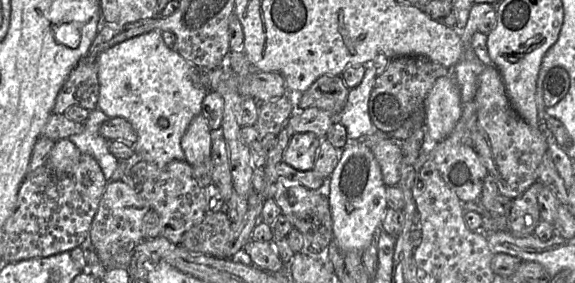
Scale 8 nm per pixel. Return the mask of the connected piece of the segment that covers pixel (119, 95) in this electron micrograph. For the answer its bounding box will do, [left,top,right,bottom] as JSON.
[96,30,208,168]

